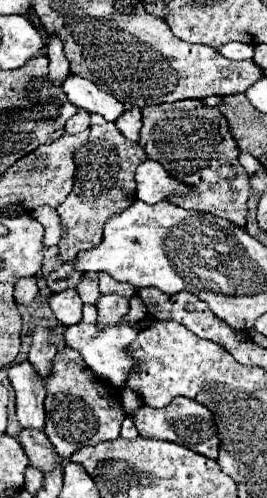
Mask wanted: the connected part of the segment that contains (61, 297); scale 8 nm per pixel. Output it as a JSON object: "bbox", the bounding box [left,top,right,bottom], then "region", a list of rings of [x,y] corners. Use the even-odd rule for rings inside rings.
{"bbox":[48,289,82,325],"region":[[[76,289],[52,293],[48,305],[62,325],[74,325],[82,319],[82,299]]]}

